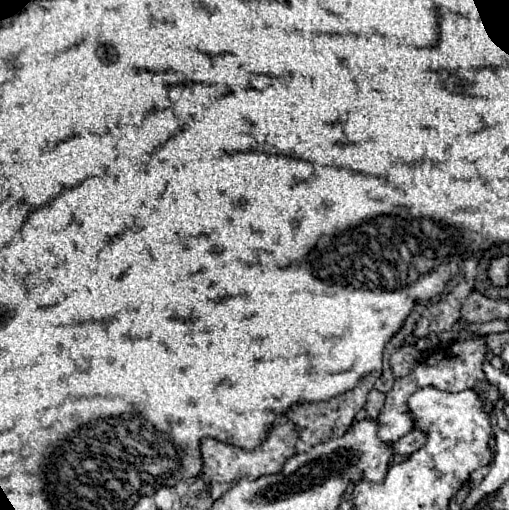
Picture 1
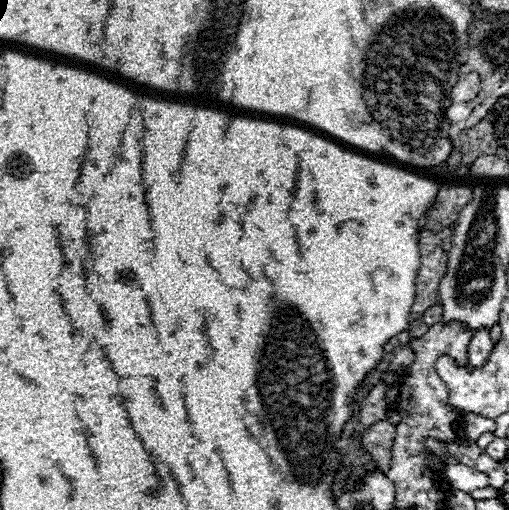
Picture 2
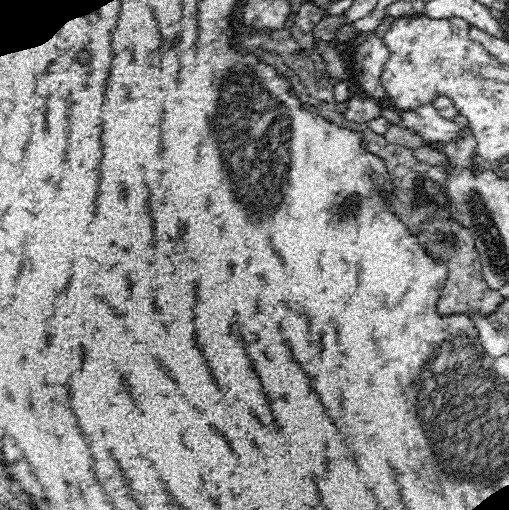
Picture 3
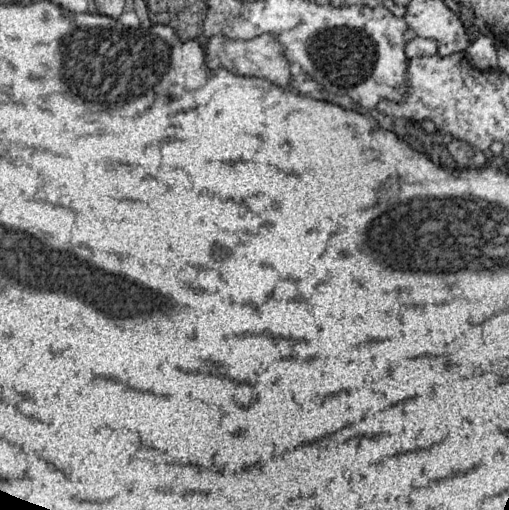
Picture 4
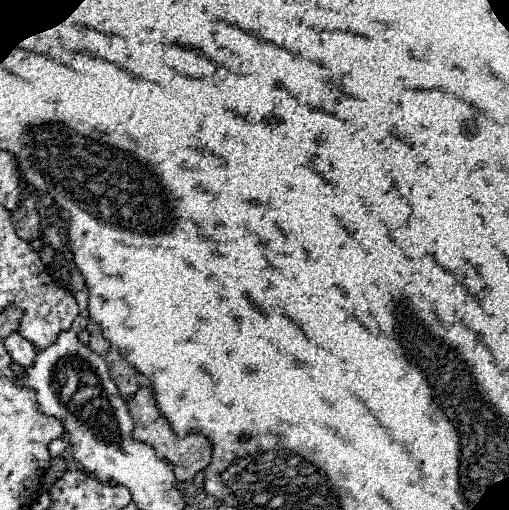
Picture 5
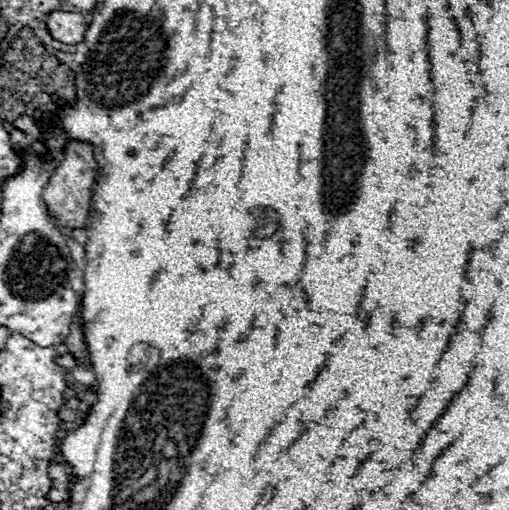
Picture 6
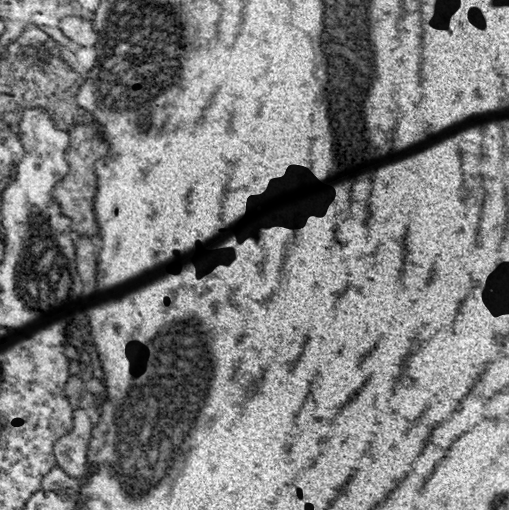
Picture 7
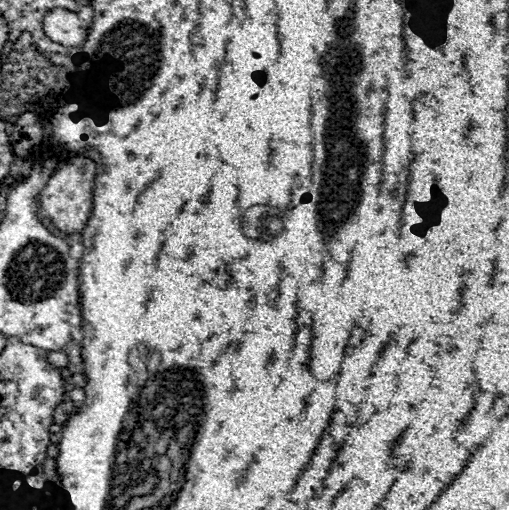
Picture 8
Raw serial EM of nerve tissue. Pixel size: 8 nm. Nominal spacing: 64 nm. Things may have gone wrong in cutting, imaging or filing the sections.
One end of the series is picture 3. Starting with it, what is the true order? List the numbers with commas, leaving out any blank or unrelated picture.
3, 1, 2, 5, 7, 4, 6, 8

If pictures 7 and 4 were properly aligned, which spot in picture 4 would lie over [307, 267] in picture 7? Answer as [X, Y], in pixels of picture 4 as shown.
[255, 318]

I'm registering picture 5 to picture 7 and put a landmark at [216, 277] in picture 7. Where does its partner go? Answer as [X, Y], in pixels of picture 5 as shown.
[204, 239]

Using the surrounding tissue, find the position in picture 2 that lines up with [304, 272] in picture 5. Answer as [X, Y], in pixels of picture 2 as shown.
[236, 190]

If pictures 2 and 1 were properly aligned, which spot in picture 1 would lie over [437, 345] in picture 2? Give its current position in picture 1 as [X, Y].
[405, 397]

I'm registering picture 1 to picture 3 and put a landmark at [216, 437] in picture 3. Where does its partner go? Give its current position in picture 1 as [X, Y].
[72, 215]

